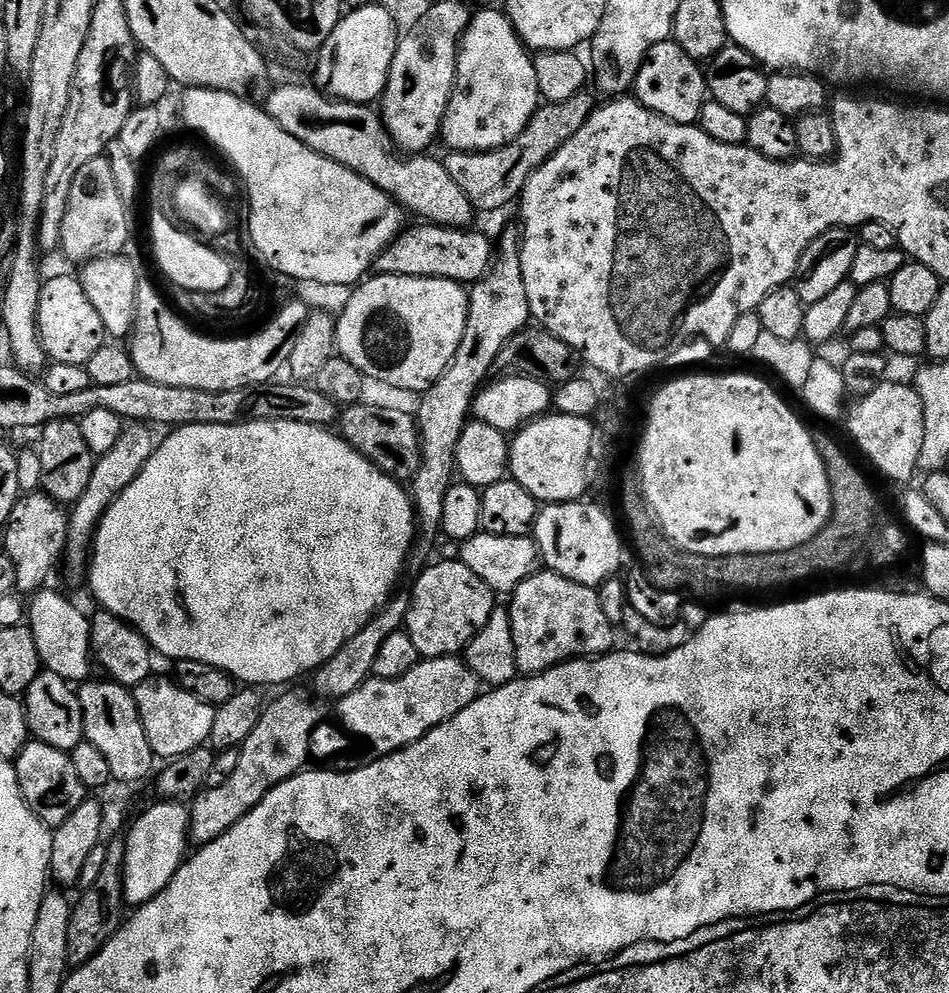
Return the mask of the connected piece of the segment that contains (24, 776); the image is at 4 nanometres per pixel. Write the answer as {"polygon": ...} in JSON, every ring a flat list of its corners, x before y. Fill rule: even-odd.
{"polygon":[[33,739,16,757,14,767,25,802,43,824,55,826,66,822,86,799,86,783,79,776,73,757,54,746]]}

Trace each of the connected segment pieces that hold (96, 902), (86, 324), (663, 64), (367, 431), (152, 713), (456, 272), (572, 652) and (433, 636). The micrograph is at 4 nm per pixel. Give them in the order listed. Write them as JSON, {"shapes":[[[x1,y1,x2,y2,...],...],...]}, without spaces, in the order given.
{"shapes":[[[124,840,107,841,106,862,102,866,102,874,98,874,98,879,94,886,83,889,72,906,72,917,70,918,70,934,66,945,66,958,73,969,81,968,90,958,97,956,106,946,106,942,116,933,122,923,120,908,122,909,122,899,124,890]],[[75,275,52,276,49,280,47,277,41,283,36,329,40,331,45,357,58,364,87,366,106,342,102,317,94,310,90,298,86,298,86,290]],[[670,38,654,46,637,70,634,98,643,108,649,108,655,116,671,124,695,125,706,103,706,80,703,75,700,77,700,68,701,65,691,60,686,50]],[[361,402,345,407,338,416,338,432,354,450,358,450,387,476,401,482,411,481,420,468,420,434,415,415,400,408]],[[156,679,143,680,134,689,136,709,153,753,157,757,175,758,205,747,210,738,210,730,214,730,216,709,202,702,193,692,182,690,175,679]],[[427,222,421,228,405,227,396,241,376,259,374,268,382,276,406,278,446,278,465,286,471,286,488,273,494,259,494,244,480,232,441,228]],[[537,570,516,587,510,600,512,605,507,605,506,611,510,618,510,630,514,630,514,654,524,676,537,676,539,672,567,664,570,660,607,656,617,647,617,629,610,618,602,614,600,594,595,588,587,588,570,578,562,578,556,572]],[[452,558,442,561,441,564,430,565,417,578,416,585,408,596,408,612,404,616,404,628,410,642,414,642,414,650,418,650,421,658,433,660,443,656,456,656,463,653,468,643,478,634,478,630,486,626,490,614,497,606,497,593,492,592,490,586,486,586,486,582,482,582,482,578,478,578,478,574,470,570,470,566,463,564,459,558]]]}

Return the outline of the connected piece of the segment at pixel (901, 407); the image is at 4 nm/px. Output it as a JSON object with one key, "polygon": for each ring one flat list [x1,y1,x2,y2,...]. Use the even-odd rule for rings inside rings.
{"polygon":[[886,380,847,409,848,430,861,452,888,478,910,481,919,471,925,442,924,403,913,385]]}

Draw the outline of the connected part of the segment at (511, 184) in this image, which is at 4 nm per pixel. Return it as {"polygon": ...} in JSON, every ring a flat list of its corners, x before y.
{"polygon":[[586,91,575,92,560,104,545,103,537,108,527,127,501,148,489,152,452,152,448,157,443,157,446,174,450,174,454,182,458,182,465,198,472,203,473,209,496,212,519,197,530,174,554,155,588,120,588,116,594,110,594,103,592,104,593,93]]}

